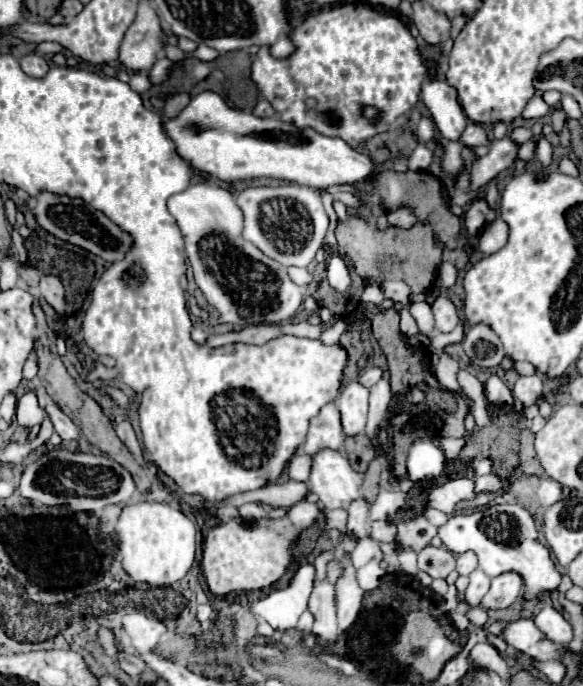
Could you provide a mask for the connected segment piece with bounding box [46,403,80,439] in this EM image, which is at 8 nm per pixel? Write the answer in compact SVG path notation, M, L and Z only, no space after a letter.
M46 403L46 415L54 425L54 431L62 439L78 439L80 429L74 425L74 421L56 405L56 403Z

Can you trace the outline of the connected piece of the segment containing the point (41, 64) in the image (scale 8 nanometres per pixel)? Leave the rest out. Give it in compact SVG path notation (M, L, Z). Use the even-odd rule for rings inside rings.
M26 53L20 57L20 67L26 75L32 75L32 77L44 77L48 73L48 61L36 53Z

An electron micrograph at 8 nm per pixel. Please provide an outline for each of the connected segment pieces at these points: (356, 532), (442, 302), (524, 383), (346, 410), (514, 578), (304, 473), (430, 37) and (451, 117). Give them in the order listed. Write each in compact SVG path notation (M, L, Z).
M358 499L348 507L348 535L360 541L368 537L368 531L370 531L368 503L364 499Z
M444 295L436 297L436 301L432 303L432 313L434 313L434 319L436 319L436 329L442 331L442 333L450 333L460 321L454 303Z
M520 377L516 383L514 383L514 389L512 389L512 395L522 401L524 407L530 407L530 405L536 405L539 398L543 395L543 383L539 377Z
M358 381L348 383L342 393L336 397L340 415L342 415L342 429L346 435L360 435L366 427L366 413L368 413L368 389Z
M502 573L492 579L492 587L484 595L480 607L506 609L520 597L520 591L522 591L522 577L516 573Z
M298 451L288 463L288 477L294 481L308 481L310 467L312 467L312 455Z
M414 1L412 9L412 23L418 27L420 37L428 45L440 45L450 39L450 21L446 15L436 13L428 3L422 1Z
M428 81L422 89L422 101L442 137L448 141L460 141L460 135L466 127L466 115L458 103L456 89L446 81Z

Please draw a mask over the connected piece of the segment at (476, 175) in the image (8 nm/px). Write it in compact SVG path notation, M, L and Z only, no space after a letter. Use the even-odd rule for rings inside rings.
M510 137L494 141L488 155L474 161L470 169L470 183L472 183L470 189L478 189L480 185L494 179L498 173L510 169L518 159L518 149L520 147Z

